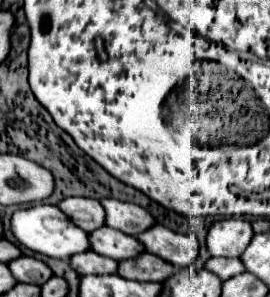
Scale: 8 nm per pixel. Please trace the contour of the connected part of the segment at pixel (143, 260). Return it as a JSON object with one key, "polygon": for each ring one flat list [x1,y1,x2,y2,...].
{"polygon":[[142,253,136,259,128,259,128,261,120,261,118,265,118,273,124,279,134,279,134,281,166,281,170,279,174,273,178,273,178,269,172,263,166,263,164,259,152,255,152,253]]}

